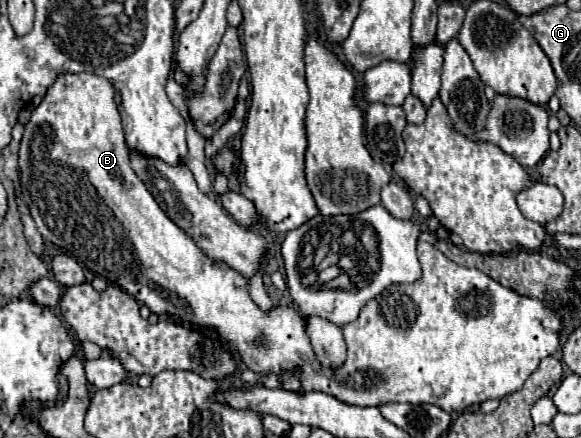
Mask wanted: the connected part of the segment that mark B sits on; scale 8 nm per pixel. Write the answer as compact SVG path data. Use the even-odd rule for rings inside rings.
M64 73L58 75L56 83L48 89L46 97L42 99L42 103L32 111L30 121L26 123L24 129L24 137L20 141L20 153L18 153L18 167L20 167L20 177L22 177L22 185L24 189L30 193L30 215L38 225L38 231L42 233L42 237L46 241L52 241L56 247L64 249L66 253L74 255L80 263L84 263L90 271L94 271L96 275L104 277L110 285L118 285L120 289L124 289L126 293L130 293L132 297L136 297L136 301L144 303L152 313L156 315L170 315L178 321L182 321L186 327L210 327L218 333L220 341L226 343L226 347L230 345L230 351L234 357L238 357L246 367L250 367L254 373L258 375L284 375L284 373L294 373L300 379L300 385L304 391L322 391L328 393L332 397L336 397L342 403L348 405L384 405L384 403L392 403L392 401L400 401L400 403L432 403L438 405L440 409L452 413L452 411L462 411L466 407L478 405L486 399L502 399L504 395L518 391L524 381L530 377L530 373L538 367L542 357L552 355L558 349L558 331L560 331L560 321L556 317L554 309L544 309L542 301L538 299L528 299L522 297L510 289L502 289L502 285L498 285L494 279L490 279L486 273L482 273L480 269L468 269L462 267L454 261L450 261L448 257L444 257L436 247L432 247L430 243L420 241L418 243L418 261L422 265L422 277L410 285L390 285L388 289L384 289L380 295L376 295L372 301L368 301L368 305L364 305L364 309L360 311L360 317L348 325L342 325L342 335L346 341L346 361L338 367L338 369L324 369L324 365L318 363L316 353L310 345L310 339L306 337L304 331L304 321L300 317L300 313L296 309L292 309L290 305L274 305L270 311L262 311L250 297L250 287L246 277L240 277L240 273L236 273L234 269L228 269L228 265L224 265L224 261L212 261L212 257L208 257L194 241L192 237L188 237L188 233L184 233L184 229L180 229L162 209L160 205L154 201L154 197L150 195L150 191L146 189L146 185L136 177L136 173L130 167L128 161L128 147L124 141L124 129L122 129L122 121L120 121L120 113L114 101L116 89L112 85L112 81L98 77L94 73ZM384 307L392 307L392 323L390 323L390 315L384 313Z

